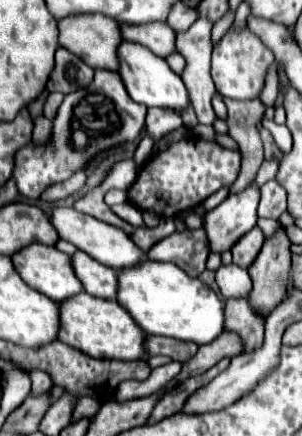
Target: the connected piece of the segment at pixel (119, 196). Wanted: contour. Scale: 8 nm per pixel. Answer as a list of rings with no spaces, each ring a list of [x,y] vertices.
[[[109,190],[107,194],[105,194],[105,202],[109,204],[109,206],[115,206],[115,204],[123,204],[123,202],[127,202],[127,190]]]

